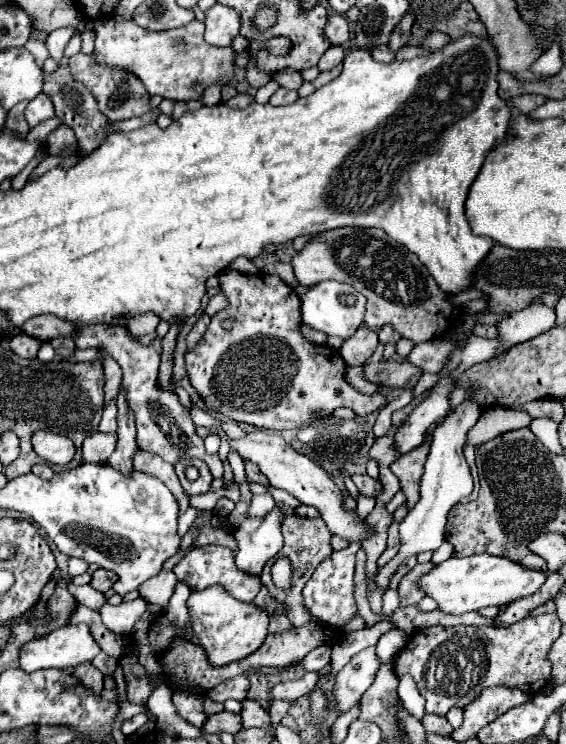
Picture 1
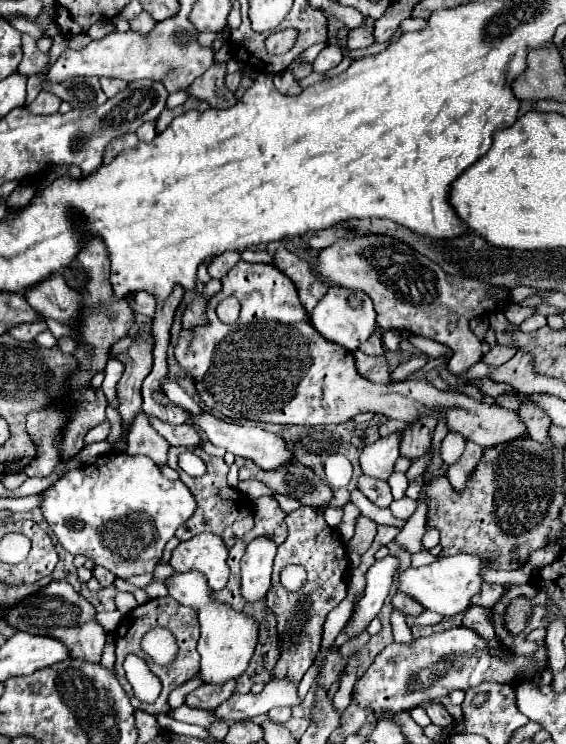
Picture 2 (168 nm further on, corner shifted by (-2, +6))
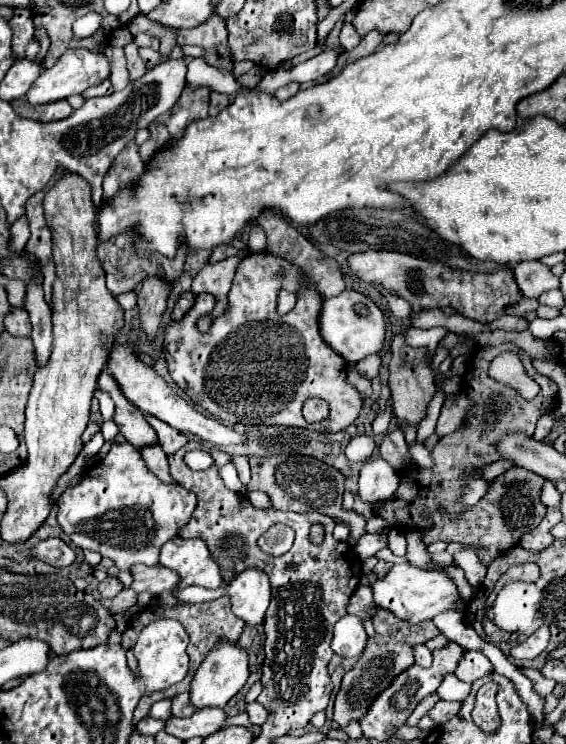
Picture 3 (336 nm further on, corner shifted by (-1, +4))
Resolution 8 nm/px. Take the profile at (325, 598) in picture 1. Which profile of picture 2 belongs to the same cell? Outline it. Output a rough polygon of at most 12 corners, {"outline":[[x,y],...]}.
{"outline":[[404,472],[388,478],[394,500],[400,500],[408,488]]}

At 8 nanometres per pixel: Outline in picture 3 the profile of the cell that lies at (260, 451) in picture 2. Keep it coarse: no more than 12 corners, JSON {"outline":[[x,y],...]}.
{"outline":[[129,348],[107,370],[141,412],[213,446],[245,434],[207,418]]}

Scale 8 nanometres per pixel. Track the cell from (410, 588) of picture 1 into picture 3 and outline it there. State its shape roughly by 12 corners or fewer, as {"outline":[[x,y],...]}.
{"outline":[[385,608],[359,662],[343,676],[333,720],[345,728],[439,634]]}

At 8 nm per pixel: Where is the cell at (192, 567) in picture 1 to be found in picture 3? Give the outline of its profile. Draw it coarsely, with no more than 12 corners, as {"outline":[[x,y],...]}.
{"outline":[[171,538],[159,564],[193,584],[219,588],[221,568],[201,538]]}

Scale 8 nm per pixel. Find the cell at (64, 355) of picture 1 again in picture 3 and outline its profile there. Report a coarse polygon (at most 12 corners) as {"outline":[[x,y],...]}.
{"outline":[[98,389],[93,396],[99,401],[104,421],[111,420],[114,403],[110,396]]}

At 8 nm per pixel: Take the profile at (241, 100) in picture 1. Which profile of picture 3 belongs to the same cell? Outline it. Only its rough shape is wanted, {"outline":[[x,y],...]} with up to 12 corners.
{"outline":[[211,92],[209,116],[229,106],[229,96]]}

